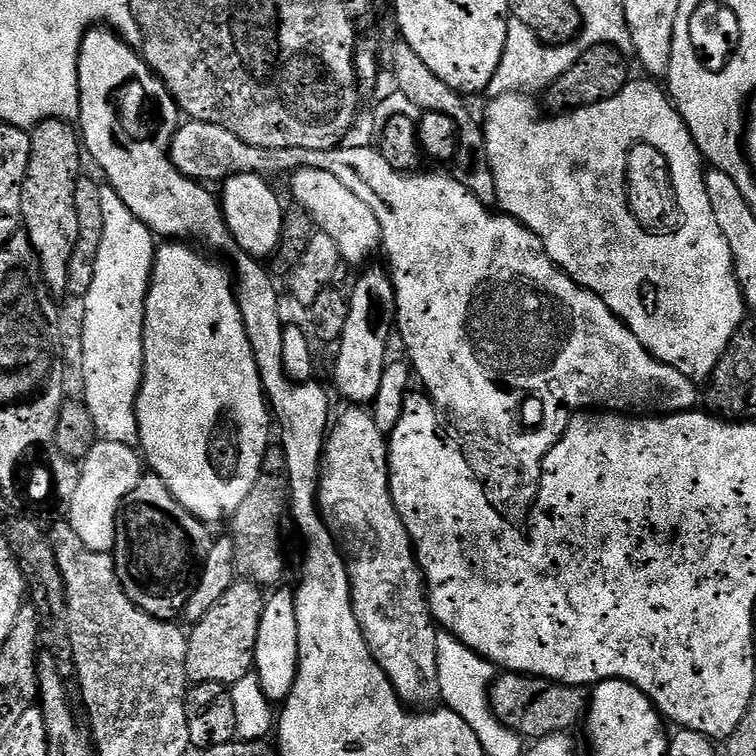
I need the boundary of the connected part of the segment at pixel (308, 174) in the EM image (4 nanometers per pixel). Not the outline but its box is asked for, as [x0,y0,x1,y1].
[291,168,381,265]

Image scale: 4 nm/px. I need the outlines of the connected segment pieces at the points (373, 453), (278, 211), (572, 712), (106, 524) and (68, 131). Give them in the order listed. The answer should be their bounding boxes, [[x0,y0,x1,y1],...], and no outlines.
[[318,406,440,706],[222,174,286,258],[488,671,590,742],[67,439,142,553],[20,120,82,298]]

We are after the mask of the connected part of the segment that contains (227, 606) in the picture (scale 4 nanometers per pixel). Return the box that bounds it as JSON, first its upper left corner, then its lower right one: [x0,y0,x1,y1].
[186,579,266,684]

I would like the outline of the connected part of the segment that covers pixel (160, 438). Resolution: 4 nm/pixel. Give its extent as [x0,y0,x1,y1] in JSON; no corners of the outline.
[136,242,270,522]

